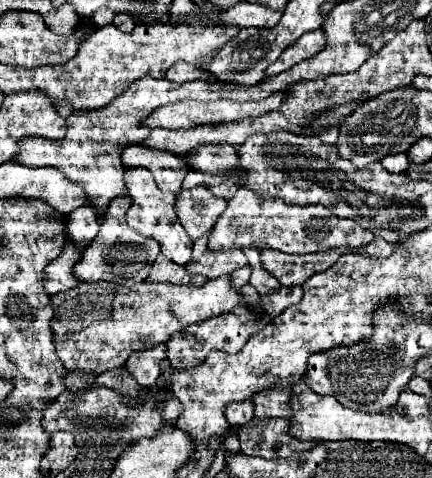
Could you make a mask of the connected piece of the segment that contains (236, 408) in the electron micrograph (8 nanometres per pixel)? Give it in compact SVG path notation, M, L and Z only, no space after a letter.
M242 400L238 404L228 404L226 418L232 426L248 424L254 418L254 402L252 400Z

